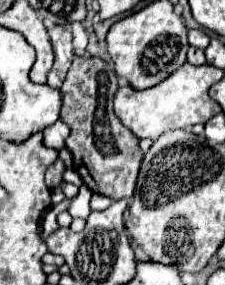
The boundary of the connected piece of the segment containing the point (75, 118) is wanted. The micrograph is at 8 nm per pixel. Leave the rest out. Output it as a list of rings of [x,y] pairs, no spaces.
[[[75,57],[61,91],[61,121],[71,127],[65,147],[73,153],[75,169],[81,171],[85,185],[93,193],[107,195],[113,201],[129,199],[135,191],[143,151],[139,147],[139,137],[135,137],[113,111],[113,97],[117,93],[117,75],[113,63],[99,57]]]

